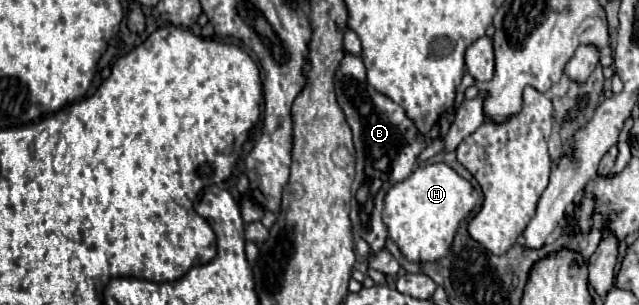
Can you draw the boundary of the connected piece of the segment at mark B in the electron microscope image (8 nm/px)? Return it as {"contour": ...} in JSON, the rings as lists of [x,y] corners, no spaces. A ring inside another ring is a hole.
{"contour":[[[344,51],[344,57],[334,73],[334,89],[338,105],[346,113],[346,121],[354,135],[356,145],[356,179],[352,183],[352,201],[350,201],[350,221],[362,239],[372,247],[372,253],[384,247],[388,237],[386,225],[382,223],[382,207],[386,191],[394,183],[406,179],[416,165],[416,157],[424,149],[424,141],[418,137],[416,125],[406,117],[404,109],[390,101],[386,95],[380,95],[374,87],[366,85],[366,67],[358,55]]]}

